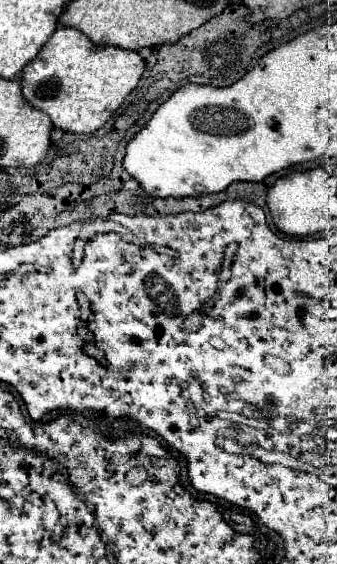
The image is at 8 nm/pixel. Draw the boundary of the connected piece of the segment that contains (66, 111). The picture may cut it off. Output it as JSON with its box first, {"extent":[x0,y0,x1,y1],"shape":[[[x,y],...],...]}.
{"extent":[21,27,145,133],"shape":[[[59,27],[43,45],[37,59],[23,69],[21,85],[25,99],[35,109],[45,111],[55,127],[71,133],[93,133],[101,129],[109,121],[109,117],[121,107],[125,97],[137,87],[143,71],[145,61],[137,51],[127,51],[119,47],[97,47],[81,31],[75,31],[71,27]]]}

